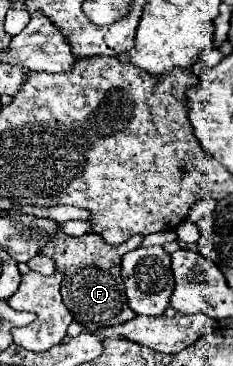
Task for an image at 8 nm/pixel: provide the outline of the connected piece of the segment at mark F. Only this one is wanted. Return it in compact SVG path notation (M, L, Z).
M59 234L53 238L53 242L41 252L55 260L57 270L63 274L63 302L71 310L73 318L83 324L87 330L105 328L105 326L117 326L135 316L135 312L127 306L125 300L125 284L121 278L121 258L129 250L139 248L143 242L141 234L135 234L127 238L123 244L107 244L97 234L85 234L85 236L67 236Z

